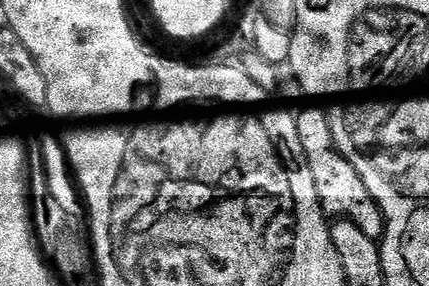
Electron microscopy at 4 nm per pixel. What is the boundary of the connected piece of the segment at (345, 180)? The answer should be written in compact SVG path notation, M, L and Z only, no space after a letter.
M322 108L307 109L295 117L297 135L301 135L301 147L305 151L305 159L309 163L309 171L313 171L313 183L317 183L317 195L324 214L331 219L346 219L355 225L369 239L378 242L385 228L383 213L379 205L365 191L365 183L361 183L361 175L340 155L331 140L331 128L327 122L327 114Z

